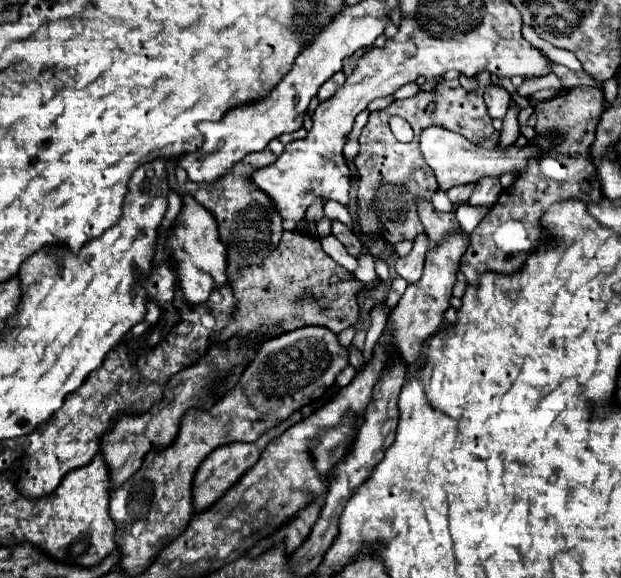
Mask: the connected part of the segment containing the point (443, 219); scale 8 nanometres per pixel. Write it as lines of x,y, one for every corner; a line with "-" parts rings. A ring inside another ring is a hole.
421,200
421,204
417,204
417,206
419,206
419,218
421,218
423,226
425,226
425,234
435,244
439,244
445,234
461,230
461,226
455,220
455,214
453,212
447,212
447,214
435,212
433,206
431,206
431,202
427,202
427,200

